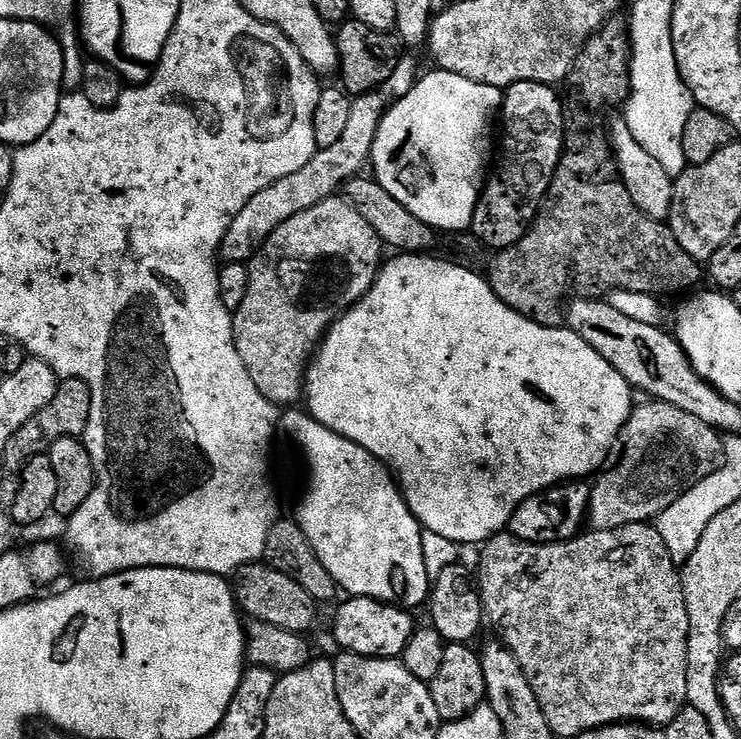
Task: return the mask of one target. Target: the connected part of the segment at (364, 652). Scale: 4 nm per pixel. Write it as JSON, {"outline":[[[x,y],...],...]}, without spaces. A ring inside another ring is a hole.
{"outline":[[[353,596],[345,601],[332,620],[332,636],[336,639],[337,649],[379,660],[403,657],[406,642],[410,642],[418,627],[417,621],[412,621],[413,613],[409,609],[384,604],[369,596]]]}

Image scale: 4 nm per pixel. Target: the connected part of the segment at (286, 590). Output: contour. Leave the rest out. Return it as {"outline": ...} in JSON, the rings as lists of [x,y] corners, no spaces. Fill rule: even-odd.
{"outline":[[[267,562],[247,564],[239,568],[234,574],[234,595],[245,617],[258,622],[270,622],[270,626],[282,626],[282,630],[308,634],[316,620],[318,601],[310,598],[310,594],[306,594],[306,590],[302,590],[294,578],[282,574]]]}

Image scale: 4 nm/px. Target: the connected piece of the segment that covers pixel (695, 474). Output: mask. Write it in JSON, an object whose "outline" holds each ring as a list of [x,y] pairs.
{"outline":[[[661,400],[644,403],[648,404],[637,403],[633,407],[630,418],[620,432],[614,462],[609,463],[595,477],[596,485],[591,485],[586,520],[595,531],[618,530],[622,526],[655,521],[656,517],[662,515],[683,492],[716,471],[718,467],[718,461],[724,451],[721,433],[706,426],[706,422],[694,418],[694,414],[678,410],[678,406],[670,406]]]}

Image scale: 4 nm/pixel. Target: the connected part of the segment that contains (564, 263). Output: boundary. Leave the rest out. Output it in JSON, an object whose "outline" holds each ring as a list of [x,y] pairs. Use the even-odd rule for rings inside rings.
{"outline":[[[627,19],[608,20],[585,42],[566,84],[569,88],[564,100],[564,149],[544,204],[526,235],[514,246],[499,249],[486,271],[488,284],[500,301],[547,328],[558,328],[565,323],[566,302],[573,298],[596,298],[618,290],[638,290],[638,294],[657,298],[663,297],[663,292],[688,294],[701,287],[700,272],[702,276],[701,261],[690,258],[678,246],[678,238],[674,238],[667,223],[650,218],[634,206],[634,198],[630,198],[630,190],[622,182],[612,153],[604,115],[611,104],[623,105],[632,90],[632,39],[628,37]]]}

